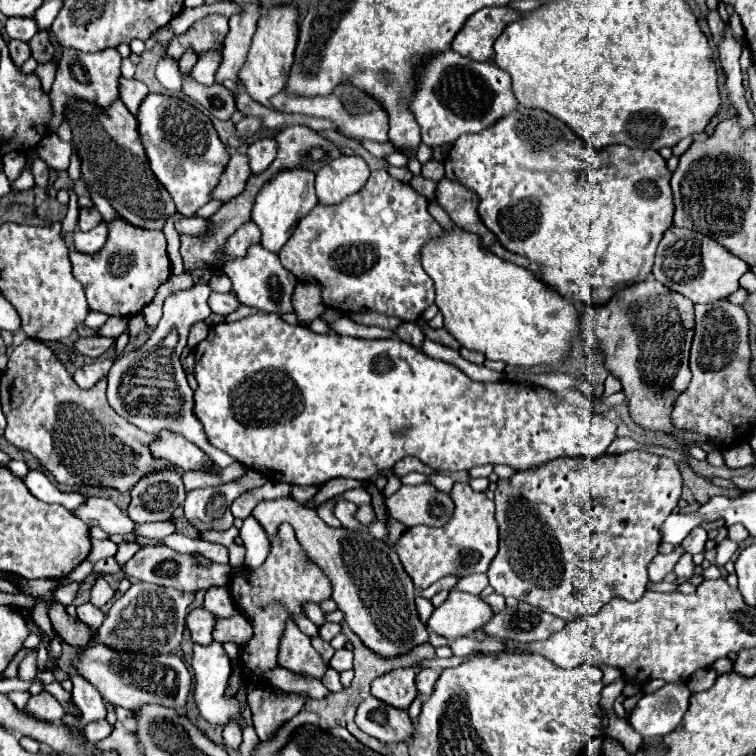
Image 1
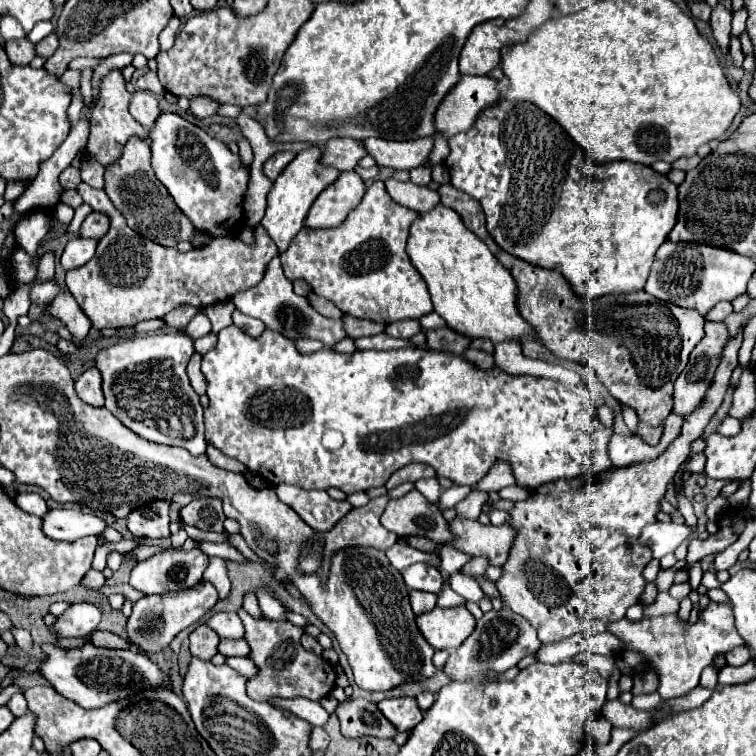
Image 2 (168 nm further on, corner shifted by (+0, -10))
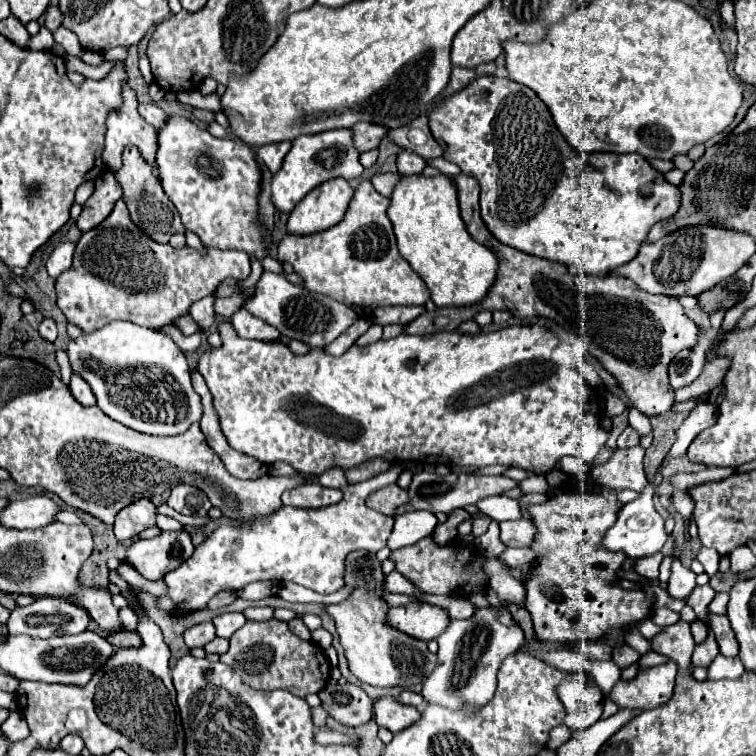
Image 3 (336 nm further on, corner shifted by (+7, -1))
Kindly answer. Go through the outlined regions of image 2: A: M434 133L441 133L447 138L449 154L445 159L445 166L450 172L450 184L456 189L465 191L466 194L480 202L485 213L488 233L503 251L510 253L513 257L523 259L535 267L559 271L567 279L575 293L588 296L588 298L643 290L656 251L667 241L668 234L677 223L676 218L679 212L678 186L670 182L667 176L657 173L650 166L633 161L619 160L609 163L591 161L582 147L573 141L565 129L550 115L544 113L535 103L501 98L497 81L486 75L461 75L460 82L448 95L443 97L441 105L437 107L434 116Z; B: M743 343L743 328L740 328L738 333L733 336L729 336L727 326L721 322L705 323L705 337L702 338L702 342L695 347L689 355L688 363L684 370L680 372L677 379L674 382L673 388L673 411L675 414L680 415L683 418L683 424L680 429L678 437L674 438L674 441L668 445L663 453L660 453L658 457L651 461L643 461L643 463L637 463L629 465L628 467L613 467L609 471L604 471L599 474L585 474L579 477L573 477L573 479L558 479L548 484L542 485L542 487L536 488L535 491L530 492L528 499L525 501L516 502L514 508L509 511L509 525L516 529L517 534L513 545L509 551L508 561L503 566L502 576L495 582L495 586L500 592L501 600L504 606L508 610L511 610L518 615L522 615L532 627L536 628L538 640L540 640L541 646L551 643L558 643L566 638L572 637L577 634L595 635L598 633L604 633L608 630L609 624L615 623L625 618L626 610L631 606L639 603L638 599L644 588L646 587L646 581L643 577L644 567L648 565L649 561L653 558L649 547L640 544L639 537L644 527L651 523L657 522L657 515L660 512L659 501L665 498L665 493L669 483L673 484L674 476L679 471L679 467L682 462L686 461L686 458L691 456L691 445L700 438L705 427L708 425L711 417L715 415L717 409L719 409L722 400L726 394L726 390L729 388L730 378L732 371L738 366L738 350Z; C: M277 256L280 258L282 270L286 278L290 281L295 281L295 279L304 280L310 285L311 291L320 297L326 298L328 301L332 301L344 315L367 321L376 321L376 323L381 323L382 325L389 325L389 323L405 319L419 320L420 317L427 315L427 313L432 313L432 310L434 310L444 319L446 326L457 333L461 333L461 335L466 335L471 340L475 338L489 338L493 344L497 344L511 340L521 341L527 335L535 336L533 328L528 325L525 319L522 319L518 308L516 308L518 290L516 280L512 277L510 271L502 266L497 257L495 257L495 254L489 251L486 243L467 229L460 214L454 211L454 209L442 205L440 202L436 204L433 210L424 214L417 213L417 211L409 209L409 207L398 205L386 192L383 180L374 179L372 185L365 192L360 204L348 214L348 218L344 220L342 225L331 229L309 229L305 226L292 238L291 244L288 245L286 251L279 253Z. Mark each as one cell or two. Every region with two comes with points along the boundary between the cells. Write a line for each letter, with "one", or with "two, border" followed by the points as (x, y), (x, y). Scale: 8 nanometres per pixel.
A: two, border (500, 97), (474, 120), (468, 130), (453, 134), (447, 138)
B: two, border (730, 336), (723, 346), (702, 401), (683, 418)
C: two, border (417, 213), (409, 224), (405, 252), (425, 282), (433, 309)

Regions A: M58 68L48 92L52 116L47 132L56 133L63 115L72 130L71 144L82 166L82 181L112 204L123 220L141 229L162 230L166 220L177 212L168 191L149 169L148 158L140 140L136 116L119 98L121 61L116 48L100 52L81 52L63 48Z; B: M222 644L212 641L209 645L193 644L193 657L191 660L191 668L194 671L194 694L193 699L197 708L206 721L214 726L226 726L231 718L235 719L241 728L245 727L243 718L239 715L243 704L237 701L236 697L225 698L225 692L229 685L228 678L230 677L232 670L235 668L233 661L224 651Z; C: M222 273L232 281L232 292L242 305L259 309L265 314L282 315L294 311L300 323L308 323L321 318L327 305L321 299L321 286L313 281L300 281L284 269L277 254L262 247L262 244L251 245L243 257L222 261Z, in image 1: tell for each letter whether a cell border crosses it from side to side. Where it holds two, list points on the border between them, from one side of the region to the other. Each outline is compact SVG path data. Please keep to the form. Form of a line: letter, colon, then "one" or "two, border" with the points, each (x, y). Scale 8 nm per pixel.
A: two, border (118, 98), (107, 107), (101, 107), (91, 101), (72, 96), (65, 102), (63, 107)
B: one
C: two, border (297, 280), (290, 297), (293, 310)

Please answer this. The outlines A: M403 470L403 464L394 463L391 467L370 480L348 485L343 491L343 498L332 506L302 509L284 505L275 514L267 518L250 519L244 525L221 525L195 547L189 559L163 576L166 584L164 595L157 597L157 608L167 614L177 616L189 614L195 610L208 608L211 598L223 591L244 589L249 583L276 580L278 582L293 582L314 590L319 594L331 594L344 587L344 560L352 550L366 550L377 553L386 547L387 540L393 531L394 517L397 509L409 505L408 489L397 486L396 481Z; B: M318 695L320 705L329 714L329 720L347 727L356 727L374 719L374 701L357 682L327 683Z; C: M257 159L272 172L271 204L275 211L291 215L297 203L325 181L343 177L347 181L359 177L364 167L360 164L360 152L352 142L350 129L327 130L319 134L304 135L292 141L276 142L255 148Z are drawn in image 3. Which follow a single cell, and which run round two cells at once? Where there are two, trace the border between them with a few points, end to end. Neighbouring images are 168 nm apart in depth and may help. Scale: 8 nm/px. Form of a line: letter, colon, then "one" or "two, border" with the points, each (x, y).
A: two, border (395, 483), (389, 483), (380, 489), (376, 489), (364, 501), (370, 508), (393, 517)
B: one
C: two, border (292, 141), (280, 167), (272, 174)

